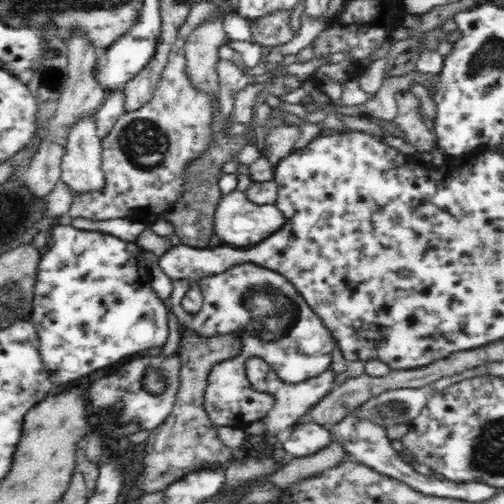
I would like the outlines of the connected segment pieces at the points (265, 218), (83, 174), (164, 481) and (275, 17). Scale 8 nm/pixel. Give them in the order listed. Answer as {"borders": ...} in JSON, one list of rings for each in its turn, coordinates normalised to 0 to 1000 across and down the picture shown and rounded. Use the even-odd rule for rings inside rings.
{"borders":[[[[466,375],[462,381],[440,389],[429,425],[425,425],[427,482],[472,492],[492,492],[510,480],[532,472],[556,454],[565,438],[565,425],[544,405],[512,407],[496,399],[486,381]]],[[[183,222],[171,230],[165,230],[161,238],[153,240],[147,252],[139,254],[135,284],[131,286],[131,304],[121,317],[121,357],[135,367],[135,373],[147,383],[147,389],[167,389],[169,383],[198,383],[208,375],[208,341],[202,337],[202,290],[198,272],[194,272],[194,260],[190,260],[190,234]]],[[[365,653],[359,663],[363,667],[353,702],[359,726],[349,798],[333,829],[300,855],[292,875],[296,887],[286,891],[286,909],[282,909],[286,935],[270,954],[284,980],[325,974],[335,960],[349,956],[379,933],[429,923],[452,929],[460,917],[456,911],[466,899],[433,869],[431,851],[405,813],[405,786],[421,726],[476,702],[480,665],[456,659],[427,663],[423,669],[397,669],[389,657],[373,653]]],[[[548,20],[528,32],[496,38],[496,60],[500,60],[500,79],[520,91],[526,99],[546,91],[567,87],[579,79],[591,62],[579,62],[573,50],[577,20]]]]}

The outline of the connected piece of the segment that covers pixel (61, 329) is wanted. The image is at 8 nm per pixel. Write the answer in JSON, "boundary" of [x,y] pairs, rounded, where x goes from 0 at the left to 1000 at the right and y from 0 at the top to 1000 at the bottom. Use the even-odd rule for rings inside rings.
{"boundary":[[[109,446],[101,454],[105,472],[103,488],[83,508],[83,518],[73,528],[73,563],[67,571],[67,591],[63,603],[63,623],[67,631],[58,631],[75,649],[75,673],[79,673],[79,704],[87,712],[87,724],[97,734],[99,750],[107,758],[107,766],[135,766],[137,758],[147,758],[175,746],[179,738],[218,726],[250,706],[270,706],[270,698],[278,694],[298,694],[298,690],[317,692],[329,675],[333,675],[333,607],[315,587],[310,587],[302,565],[294,563],[294,552],[300,552],[300,532],[294,524],[286,524],[282,516],[290,516],[294,500],[282,500],[264,480],[250,480],[240,472],[228,470],[214,462],[198,458],[157,456],[143,446]]]}

